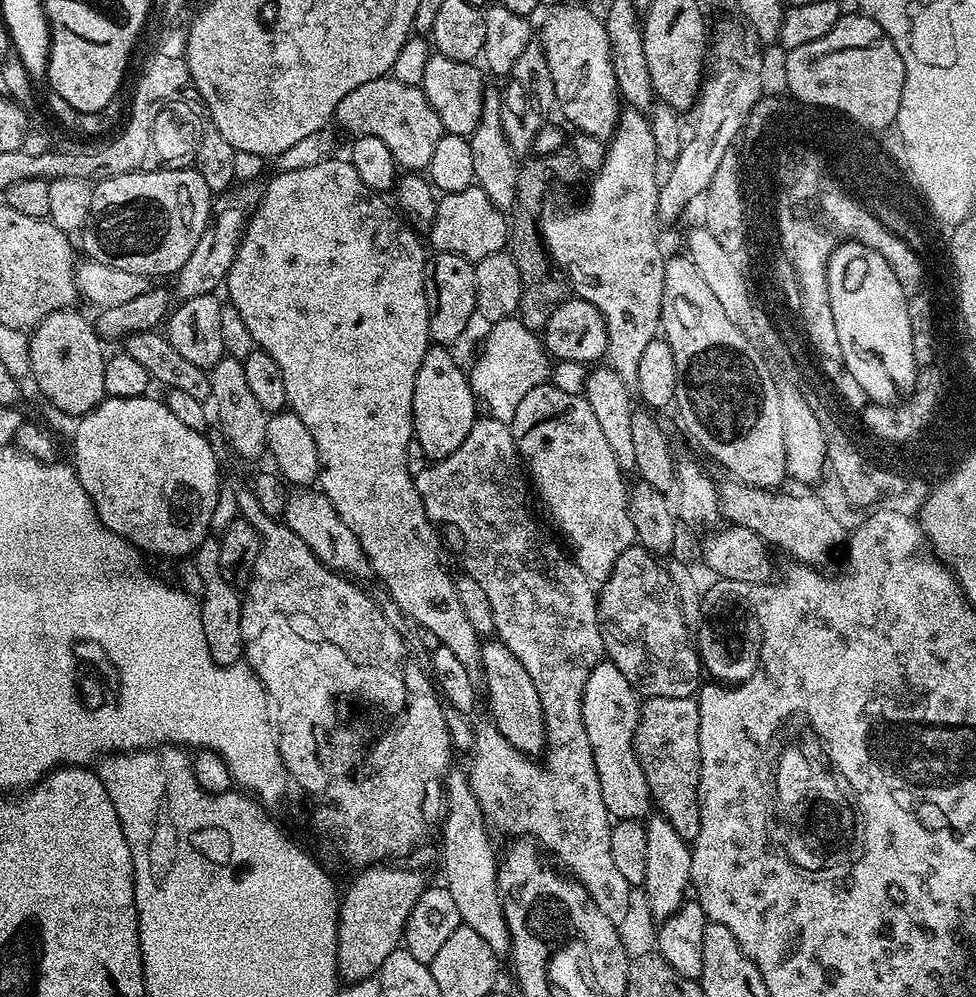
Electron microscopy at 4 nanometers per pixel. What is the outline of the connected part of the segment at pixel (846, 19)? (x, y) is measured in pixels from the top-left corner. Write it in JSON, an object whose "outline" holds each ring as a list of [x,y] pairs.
{"outline":[[[863,14],[855,15],[841,15],[840,21],[834,26],[834,30],[830,30],[830,34],[825,34],[814,42],[806,42],[806,46],[787,49],[785,56],[788,57],[784,60],[782,76],[791,81],[792,88],[804,100],[835,105],[836,108],[851,113],[851,116],[856,117],[858,121],[863,121],[864,124],[886,124],[896,112],[900,95],[901,71],[904,69],[902,54],[898,54],[894,42],[888,37],[886,30],[878,26],[878,22]]]}

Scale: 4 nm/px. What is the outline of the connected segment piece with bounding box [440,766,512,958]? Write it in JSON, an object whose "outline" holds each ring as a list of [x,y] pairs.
{"outline":[[[449,767],[448,774],[444,778],[444,791],[446,793],[446,811],[442,816],[442,828],[444,824],[444,845],[440,848],[440,864],[444,867],[443,887],[447,888],[450,898],[454,898],[454,906],[458,906],[463,927],[474,930],[474,934],[482,934],[486,946],[494,950],[497,957],[504,958],[511,953],[512,939],[506,918],[502,914],[502,902],[500,891],[496,881],[496,869],[498,867],[498,852],[492,849],[492,842],[488,838],[489,827],[484,823],[484,815],[478,806],[478,798],[474,790],[470,790],[468,773],[463,767]]]}

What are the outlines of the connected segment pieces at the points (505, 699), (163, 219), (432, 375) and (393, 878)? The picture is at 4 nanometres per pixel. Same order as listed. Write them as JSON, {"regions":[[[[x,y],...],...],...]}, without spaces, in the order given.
{"regions":[[[[492,638],[480,646],[480,675],[483,687],[488,687],[488,708],[498,731],[520,752],[537,757],[546,746],[544,715],[534,682],[530,674],[526,674],[526,666],[522,666],[522,662],[518,662],[499,639]]],[[[160,166],[157,172],[118,174],[108,180],[99,181],[92,189],[90,214],[82,229],[84,236],[84,256],[97,260],[106,266],[118,266],[118,270],[130,270],[130,274],[142,274],[149,278],[155,276],[175,277],[176,271],[190,258],[198,238],[208,225],[212,216],[214,194],[206,186],[202,174],[192,166]]],[[[429,346],[422,358],[422,366],[418,366],[418,378],[414,378],[414,398],[412,399],[412,431],[414,438],[422,446],[425,457],[429,461],[445,460],[470,434],[470,426],[478,419],[478,401],[472,393],[469,377],[460,369],[460,364],[451,356],[444,346]]],[[[376,866],[369,876],[360,876],[338,900],[336,918],[336,971],[345,981],[377,975],[395,948],[401,947],[404,927],[418,898],[426,887],[424,876],[416,868]]]]}

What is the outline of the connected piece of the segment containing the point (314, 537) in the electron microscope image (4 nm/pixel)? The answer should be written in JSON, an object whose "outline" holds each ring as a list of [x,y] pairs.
{"outline":[[[310,486],[293,487],[285,499],[282,518],[287,527],[294,531],[296,537],[301,538],[303,544],[319,558],[320,563],[325,567],[352,576],[355,576],[354,574],[371,575],[372,571],[360,540],[346,526],[346,522],[342,521],[324,492]]]}

